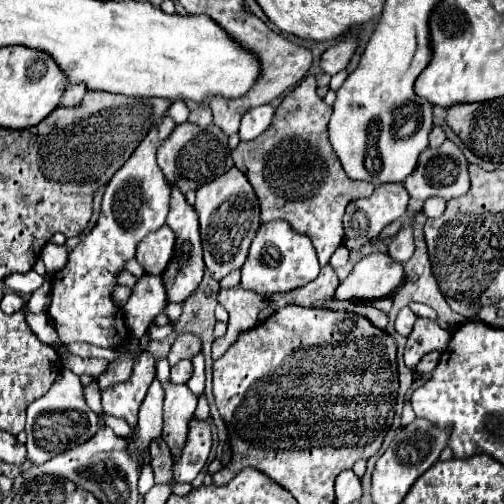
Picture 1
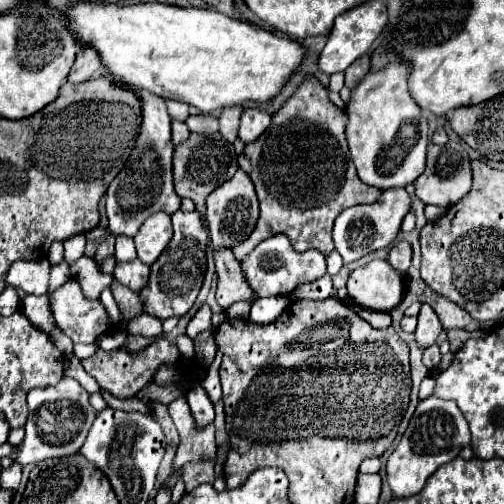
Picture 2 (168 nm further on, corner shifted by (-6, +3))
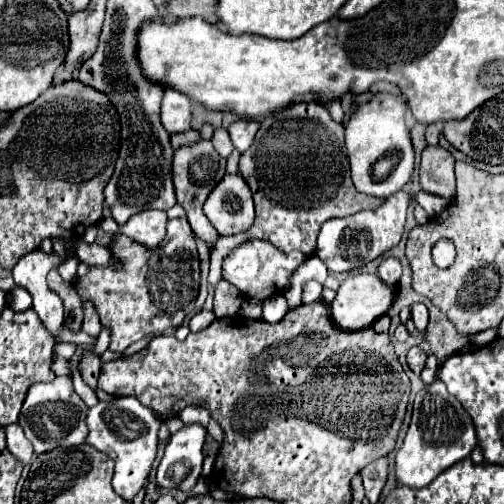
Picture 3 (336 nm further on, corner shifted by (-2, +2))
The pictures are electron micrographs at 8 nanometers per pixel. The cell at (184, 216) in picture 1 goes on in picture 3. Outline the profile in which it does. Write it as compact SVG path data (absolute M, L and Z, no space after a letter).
M186 218L168 220L166 242L146 252L136 252L136 244L124 234L116 236L108 248L112 256L120 260L122 268L92 266L84 278L78 278L72 286L80 294L82 302L92 302L100 316L100 324L112 330L110 350L122 352L132 342L138 342L152 334L162 334L168 328L180 326L186 316L194 310L200 284L200 262L180 262L172 254L198 254L194 232Z

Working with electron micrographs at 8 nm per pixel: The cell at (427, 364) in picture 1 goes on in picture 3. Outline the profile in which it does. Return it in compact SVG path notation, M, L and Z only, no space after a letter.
M414 346L414 348L408 350L408 354L406 354L406 364L408 364L408 368L410 368L414 374L420 374L420 372L422 372L424 362L426 362L426 352L424 352L422 348Z

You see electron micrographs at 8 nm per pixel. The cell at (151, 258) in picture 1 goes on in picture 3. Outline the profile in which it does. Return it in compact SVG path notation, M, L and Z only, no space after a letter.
M146 210L140 214L134 214L124 226L118 226L122 234L126 234L128 238L148 246L148 248L156 248L162 238L166 236L166 212L162 210Z

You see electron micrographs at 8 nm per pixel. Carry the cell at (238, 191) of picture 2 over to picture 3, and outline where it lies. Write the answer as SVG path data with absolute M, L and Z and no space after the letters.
M226 174L204 202L204 214L222 236L248 230L254 224L252 192L240 174Z

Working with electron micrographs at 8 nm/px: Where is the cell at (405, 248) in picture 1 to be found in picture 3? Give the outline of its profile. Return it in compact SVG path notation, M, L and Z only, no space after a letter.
M386 258L382 260L380 268L378 268L378 276L382 278L382 282L390 288L394 288L402 276L402 264L396 258Z

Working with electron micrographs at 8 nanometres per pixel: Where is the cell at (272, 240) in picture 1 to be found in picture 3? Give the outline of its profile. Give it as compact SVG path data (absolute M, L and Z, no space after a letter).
M248 240L244 244L240 244L238 248L234 248L222 262L222 278L228 280L234 288L238 288L240 294L248 296L248 298L258 298L258 300L266 300L270 296L282 294L288 288L290 276L296 270L298 264L302 264L308 256L304 256L302 252L280 252L276 246L272 246L270 242L264 240Z

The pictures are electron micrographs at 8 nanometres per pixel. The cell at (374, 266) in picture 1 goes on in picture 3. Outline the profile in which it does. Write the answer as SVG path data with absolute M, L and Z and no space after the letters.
M354 274L348 280L344 280L342 286L338 288L336 298L330 306L330 316L340 330L346 330L346 332L364 330L364 328L370 328L382 314L388 312L388 308L392 306L392 300L394 300L392 288L384 286L384 282L376 274Z

